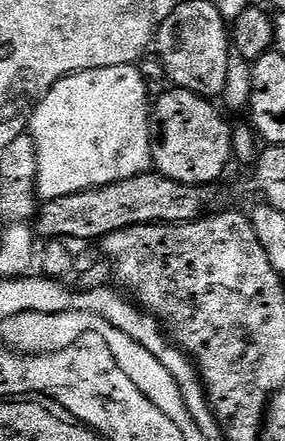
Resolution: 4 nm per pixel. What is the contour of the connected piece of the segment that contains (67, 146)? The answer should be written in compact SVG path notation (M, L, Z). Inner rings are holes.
M135 64L102 67L63 77L35 102L26 129L32 132L32 145L36 148L34 165L42 165L34 167L34 175L42 175L44 179L44 189L39 193L41 198L52 193L52 183L56 194L65 197L125 181L149 168L150 99L148 101L144 77L136 68Z

